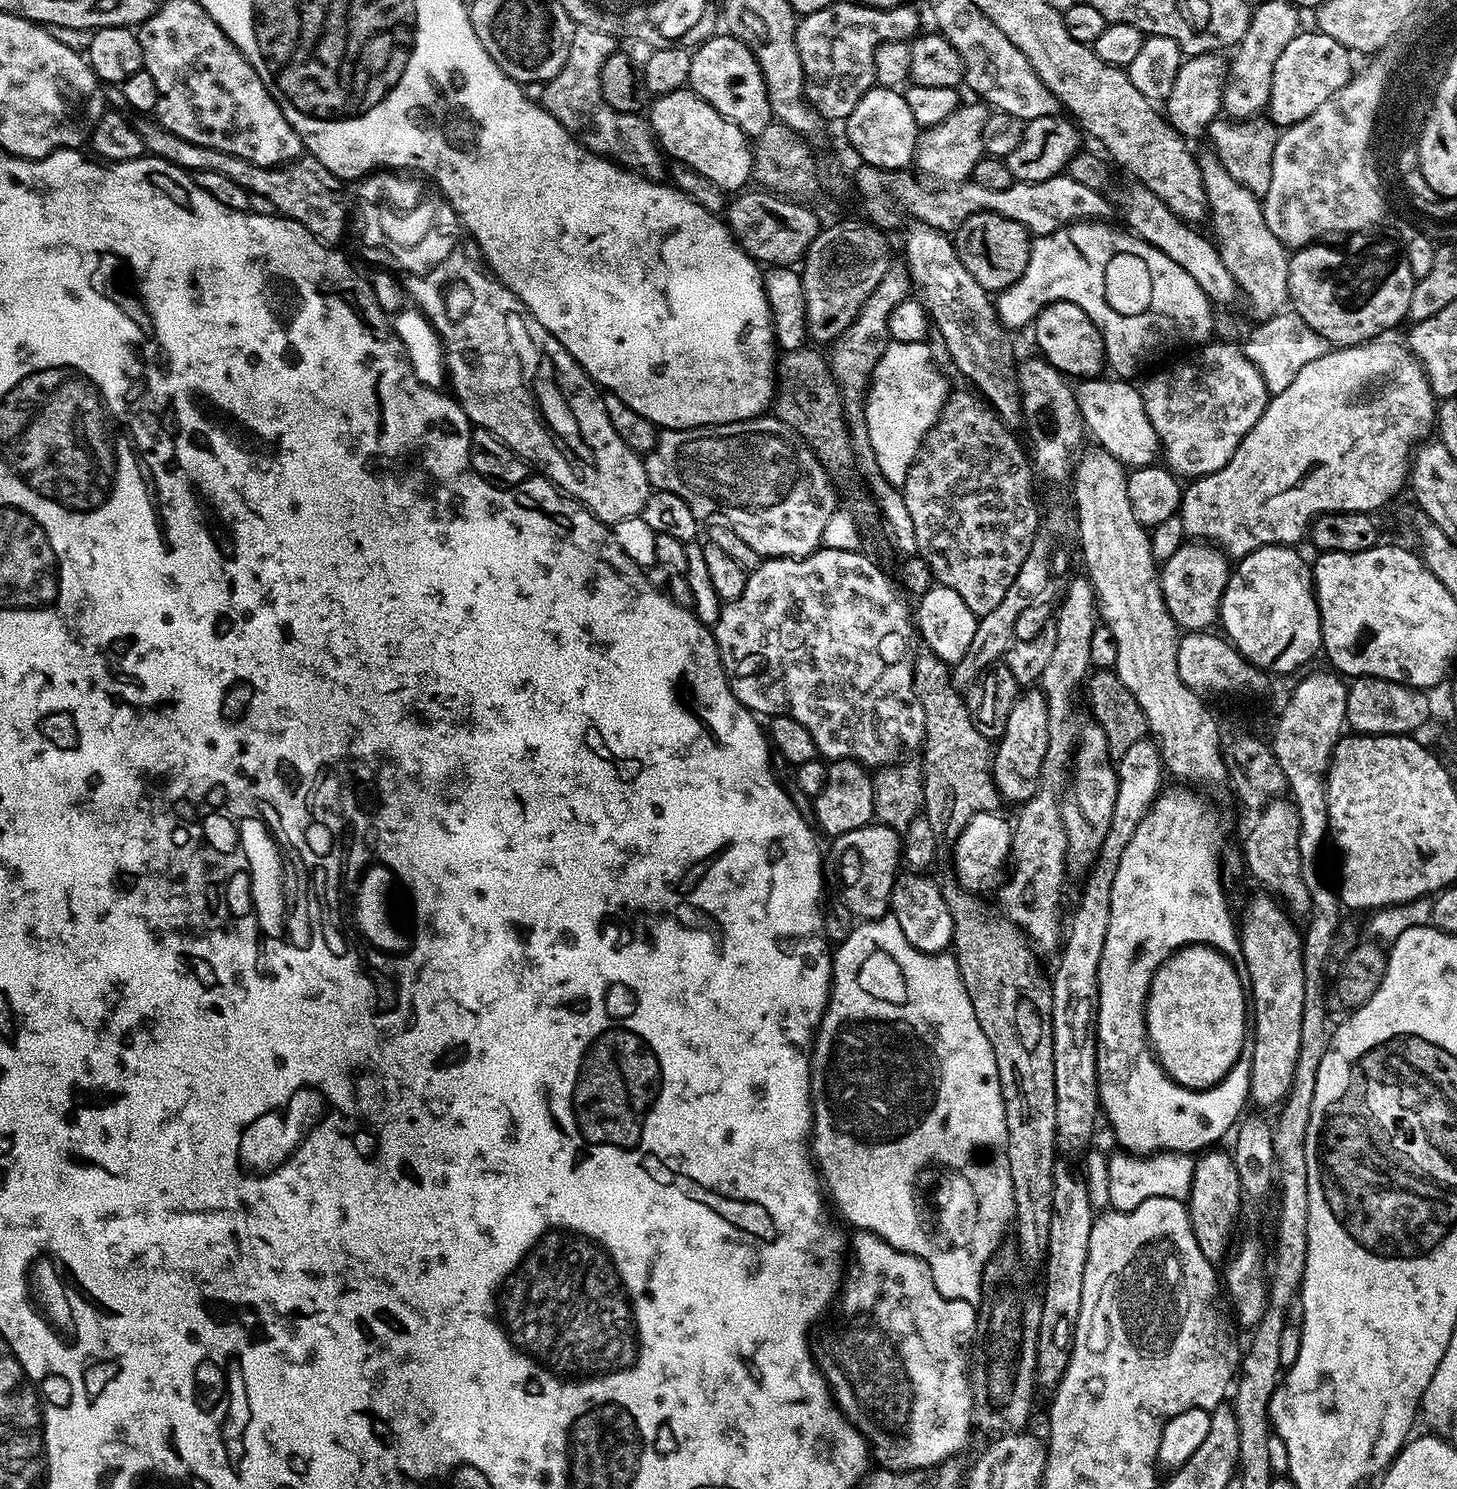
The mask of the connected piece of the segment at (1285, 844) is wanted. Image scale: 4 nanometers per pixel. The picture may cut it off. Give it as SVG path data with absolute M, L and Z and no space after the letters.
M1277 798L1259 809L1258 816L1260 821L1249 830L1244 840L1243 863L1258 883L1265 884L1269 893L1279 897L1293 917L1307 917L1311 910L1311 898L1300 873L1303 868L1299 854L1299 810L1291 799Z

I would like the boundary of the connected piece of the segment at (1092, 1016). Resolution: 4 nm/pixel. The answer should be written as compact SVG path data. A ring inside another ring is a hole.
M1145 738L1134 742L1126 754L1115 761L1116 796L1114 815L1110 830L1094 865L1087 873L1088 882L1082 892L1080 902L1070 924L1070 930L1059 953L1060 960L1055 974L1052 974L1051 1000L1051 1040L1054 1042L1054 1088L1055 1124L1057 1145L1061 1151L1083 1153L1089 1147L1094 1132L1096 1116L1099 1117L1099 1096L1097 1094L1097 972L1101 964L1102 948L1105 945L1106 931L1110 920L1110 890L1118 863L1138 822L1149 810L1162 791L1166 769L1160 756L1160 745L1155 739Z

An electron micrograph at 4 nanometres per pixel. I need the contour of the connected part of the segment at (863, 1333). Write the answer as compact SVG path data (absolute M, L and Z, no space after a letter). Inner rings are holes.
M863 1230L853 1231L850 1236L850 1267L847 1269L838 1293L838 1308L839 1304L840 1317L817 1340L815 1337L810 1351L816 1362L816 1367L819 1368L820 1373L824 1376L824 1381L828 1384L836 1407L868 1441L871 1459L875 1463L877 1460L880 1463L877 1465L881 1469L890 1472L920 1472L921 1470L935 1469L940 1466L936 1464L950 1459L951 1456L958 1455L967 1446L968 1435L971 1434L972 1430L974 1431L970 1346L968 1350L968 1343L971 1345L978 1336L977 1309L971 1304L961 1300L951 1300L942 1295L938 1286L934 1286L934 1278L924 1260L919 1260L914 1254L890 1246L881 1236L876 1236L873 1232Z

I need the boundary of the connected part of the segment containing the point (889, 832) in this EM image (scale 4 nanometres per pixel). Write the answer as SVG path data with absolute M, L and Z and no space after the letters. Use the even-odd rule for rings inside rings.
M873 822L858 830L850 830L846 834L835 837L836 864L840 867L840 880L844 883L842 901L850 909L857 921L877 920L880 916L889 915L892 887L902 864L902 836L890 826Z

